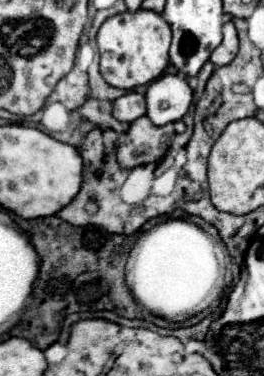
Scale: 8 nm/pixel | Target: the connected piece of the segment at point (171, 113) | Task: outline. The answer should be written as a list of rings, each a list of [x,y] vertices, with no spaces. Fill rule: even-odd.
[[[163,75],[147,89],[147,117],[153,125],[167,125],[179,121],[191,105],[193,91],[179,75]]]

